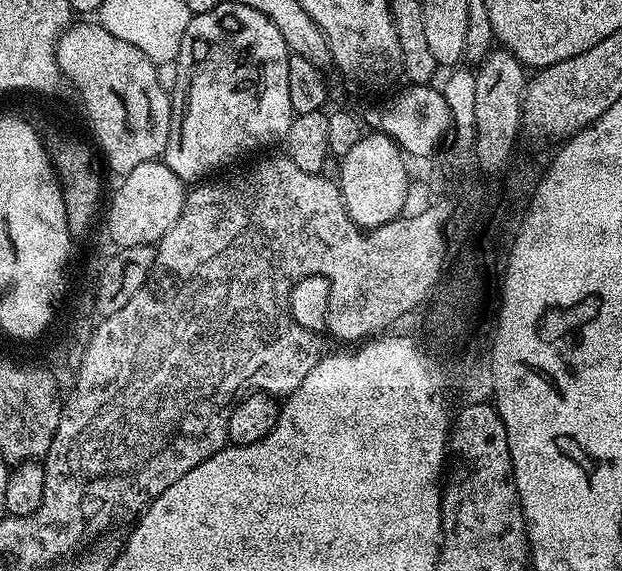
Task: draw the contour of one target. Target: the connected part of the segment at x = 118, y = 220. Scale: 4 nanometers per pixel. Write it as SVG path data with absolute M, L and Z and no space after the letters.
M164 161L136 165L136 169L129 171L121 182L114 196L111 199L109 196L108 210L104 215L111 241L118 243L119 248L157 244L164 233L176 225L176 217L180 217L186 204L187 188Z

